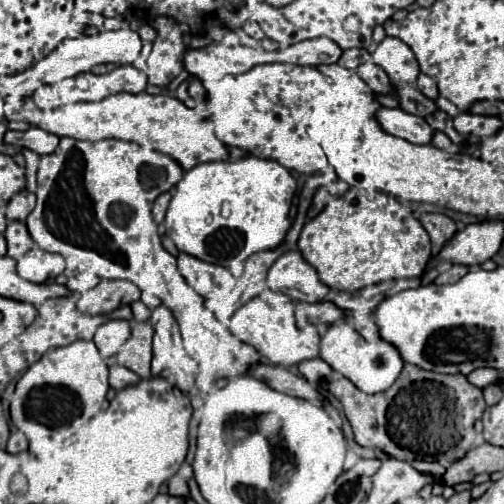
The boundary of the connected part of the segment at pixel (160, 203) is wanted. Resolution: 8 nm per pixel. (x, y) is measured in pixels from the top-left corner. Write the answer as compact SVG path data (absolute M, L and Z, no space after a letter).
M165 193L165 195L161 195L161 197L155 201L155 205L153 205L153 217L155 217L157 223L165 217L165 211L167 211L167 203L169 203L169 199L171 199L171 195Z

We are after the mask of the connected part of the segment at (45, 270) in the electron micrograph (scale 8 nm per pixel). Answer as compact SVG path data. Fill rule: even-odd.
M31 249L17 259L17 273L31 283L47 283L65 271L65 259L59 253Z

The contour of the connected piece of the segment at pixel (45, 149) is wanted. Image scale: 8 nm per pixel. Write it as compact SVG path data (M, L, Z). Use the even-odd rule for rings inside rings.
M29 127L27 131L7 131L5 141L17 147L25 147L35 151L37 155L51 155L59 145L59 137L47 133L39 127Z

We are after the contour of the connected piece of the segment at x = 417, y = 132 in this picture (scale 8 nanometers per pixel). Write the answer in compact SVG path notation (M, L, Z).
M381 107L375 113L375 119L385 133L401 137L401 139L415 143L415 145L425 145L433 137L433 129L427 125L427 121L423 117L411 115L403 109Z

